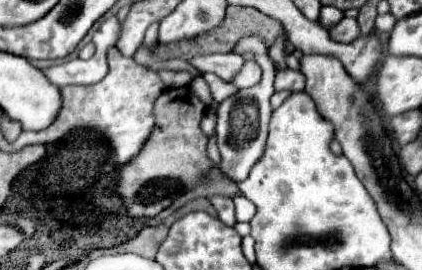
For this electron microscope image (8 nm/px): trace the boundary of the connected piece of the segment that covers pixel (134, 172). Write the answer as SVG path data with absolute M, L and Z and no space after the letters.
M190 87L166 89L160 95L160 101L154 105L156 129L152 137L132 163L118 169L116 191L124 199L130 217L156 217L162 209L170 207L178 195L198 187L208 177L208 171L214 169L206 153L208 135L200 129L204 113L206 105Z

